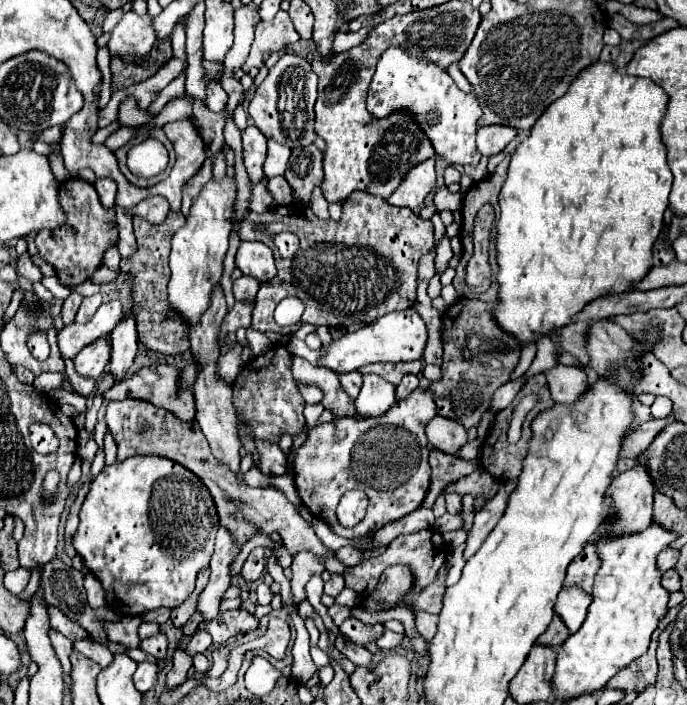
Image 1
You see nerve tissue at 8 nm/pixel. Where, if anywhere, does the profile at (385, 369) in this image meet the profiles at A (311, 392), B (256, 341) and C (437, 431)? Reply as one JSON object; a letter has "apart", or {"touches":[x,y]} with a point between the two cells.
{"A":"apart","B":"apart","C":"apart"}

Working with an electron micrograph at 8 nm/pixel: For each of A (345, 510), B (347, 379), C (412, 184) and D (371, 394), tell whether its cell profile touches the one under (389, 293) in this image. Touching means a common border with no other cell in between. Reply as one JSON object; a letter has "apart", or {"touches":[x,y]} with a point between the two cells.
{"A":"apart","B":"apart","C":{"touches":[400,206]},"D":"apart"}

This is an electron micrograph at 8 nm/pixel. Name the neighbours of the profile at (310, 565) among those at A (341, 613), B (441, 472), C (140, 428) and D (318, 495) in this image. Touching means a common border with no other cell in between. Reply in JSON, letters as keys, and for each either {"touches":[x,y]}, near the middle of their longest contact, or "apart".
{"A":"apart","B":"apart","C":{"touches":[312,555]},"D":"apart"}

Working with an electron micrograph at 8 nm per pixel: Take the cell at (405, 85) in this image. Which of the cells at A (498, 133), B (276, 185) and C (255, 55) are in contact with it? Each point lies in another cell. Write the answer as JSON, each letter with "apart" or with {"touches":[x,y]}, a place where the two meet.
{"A":{"touches":[475,142]},"B":"apart","C":"apart"}

